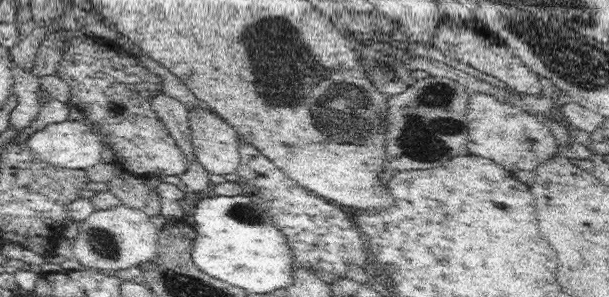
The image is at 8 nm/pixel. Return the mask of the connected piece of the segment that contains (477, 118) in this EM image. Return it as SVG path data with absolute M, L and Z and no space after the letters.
M477 94L470 98L466 113L468 119L467 151L471 156L479 156L495 162L505 171L521 177L529 177L543 162L557 153L555 138L551 130L511 104L503 104L487 94Z

